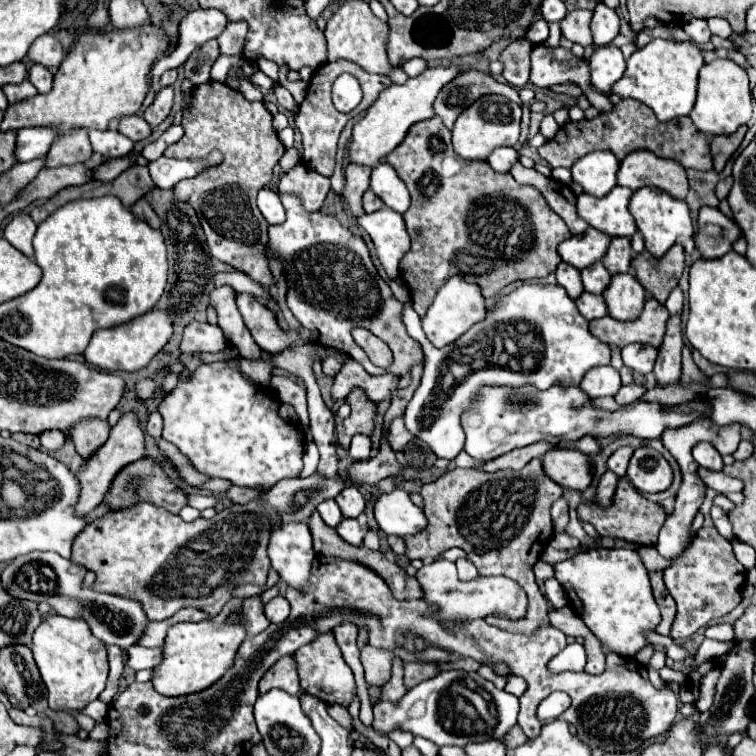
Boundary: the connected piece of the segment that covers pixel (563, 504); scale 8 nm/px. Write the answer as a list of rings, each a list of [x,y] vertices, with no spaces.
[[[558,498],[558,500],[552,504],[550,512],[552,512],[554,530],[556,530],[556,532],[564,532],[566,524],[568,524],[568,502],[566,502],[564,498]]]

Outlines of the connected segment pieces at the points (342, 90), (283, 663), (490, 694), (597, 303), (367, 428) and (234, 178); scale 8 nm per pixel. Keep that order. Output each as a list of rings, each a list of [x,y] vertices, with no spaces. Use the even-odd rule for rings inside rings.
[[[348,72],[340,74],[332,86],[332,100],[334,100],[336,110],[340,110],[340,112],[354,110],[362,100],[362,88],[360,88],[360,82],[356,80],[356,76],[352,76]]]
[[[292,656],[280,658],[260,680],[260,694],[266,694],[272,688],[280,688],[288,694],[300,694],[300,684],[298,684],[298,674],[294,666]]]
[[[450,670],[420,682],[416,688],[408,690],[398,704],[378,702],[374,706],[374,730],[388,734],[394,728],[402,728],[436,746],[466,746],[468,742],[504,738],[516,724],[518,708],[516,696],[498,690],[491,681],[480,680],[480,674]]]
[[[582,292],[582,296],[576,300],[576,306],[578,306],[580,314],[582,314],[586,320],[604,318],[604,316],[608,314],[604,298],[602,298],[602,296],[596,296],[596,294],[588,294],[588,292]]]
[[[354,390],[348,394],[346,402],[352,406],[348,418],[336,422],[336,438],[342,448],[348,448],[352,436],[356,434],[370,434],[374,428],[376,418],[376,404],[370,402],[362,390]]]
[[[206,82],[192,92],[192,104],[184,110],[182,126],[186,134],[172,144],[166,158],[204,158],[212,150],[224,154],[220,166],[208,168],[192,180],[176,184],[178,200],[190,202],[206,232],[210,254],[220,262],[244,272],[264,288],[274,284],[268,264],[268,222],[256,206],[256,194],[270,178],[272,170],[284,154],[284,146],[272,130],[272,114],[264,102],[248,102],[240,92],[220,82]]]

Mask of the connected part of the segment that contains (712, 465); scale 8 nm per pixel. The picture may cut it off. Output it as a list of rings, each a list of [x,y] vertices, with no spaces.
[[[700,442],[694,446],[692,450],[692,456],[694,460],[702,466],[702,468],[708,468],[708,470],[722,470],[722,456],[718,454],[718,450],[708,444],[708,442]]]

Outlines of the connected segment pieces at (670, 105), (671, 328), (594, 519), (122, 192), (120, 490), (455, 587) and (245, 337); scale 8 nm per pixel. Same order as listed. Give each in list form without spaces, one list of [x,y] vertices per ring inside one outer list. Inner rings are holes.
[[[692,19],[683,26],[684,31],[694,38],[692,42],[672,42],[672,40],[652,40],[644,48],[638,48],[628,58],[628,68],[624,76],[616,82],[614,94],[624,98],[638,100],[646,106],[650,106],[662,122],[668,122],[678,116],[688,116],[694,108],[696,100],[696,82],[698,82],[698,70],[704,66],[702,50],[696,46],[696,42],[708,42],[710,30],[706,20]]]
[[[670,316],[664,332],[664,340],[660,346],[660,354],[654,366],[654,374],[662,386],[674,384],[680,380],[682,374],[682,362],[680,362],[680,350],[684,346],[682,340],[682,318]]]
[[[620,480],[618,482],[618,490],[616,490],[616,498],[614,498],[614,504],[608,506],[608,508],[602,508],[598,504],[592,504],[592,502],[586,502],[586,504],[580,504],[578,506],[578,518],[580,520],[586,520],[590,522],[596,532],[600,536],[612,536],[612,538],[622,538],[622,540],[628,540],[628,542],[634,542],[638,546],[656,546],[656,540],[658,540],[658,532],[666,520],[666,512],[646,500],[642,494],[638,494],[628,480]]]
[[[132,166],[128,168],[126,172],[122,172],[116,180],[112,182],[98,182],[98,180],[92,180],[80,188],[66,188],[66,190],[60,190],[54,198],[34,206],[30,210],[30,216],[36,224],[42,224],[54,210],[58,210],[60,206],[68,204],[70,200],[76,200],[76,198],[98,198],[98,196],[116,196],[120,198],[120,202],[130,208],[136,200],[140,200],[146,192],[150,192],[154,188],[152,184],[152,178],[148,174],[148,168],[146,166]]]
[[[142,458],[136,460],[132,464],[128,464],[112,482],[110,492],[106,494],[104,502],[110,506],[110,510],[120,510],[120,508],[128,508],[130,504],[138,504],[138,502],[150,502],[154,506],[166,508],[172,514],[178,514],[184,506],[186,506],[186,494],[182,490],[178,490],[170,478],[164,476],[162,468],[158,462],[150,460],[150,458]]]
[[[444,558],[434,560],[418,570],[416,580],[422,584],[424,600],[430,604],[438,604],[438,620],[476,620],[486,616],[502,616],[510,620],[518,620],[526,614],[526,592],[510,578],[504,576],[476,576],[470,582],[458,580],[456,566]]]
[[[222,286],[222,288],[212,290],[208,306],[212,306],[216,310],[218,326],[222,328],[224,338],[240,350],[242,358],[256,360],[262,356],[262,350],[252,340],[246,324],[242,322],[242,316],[236,308],[236,292],[230,286]]]

